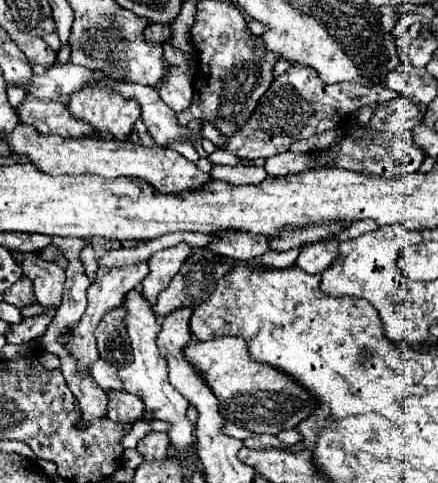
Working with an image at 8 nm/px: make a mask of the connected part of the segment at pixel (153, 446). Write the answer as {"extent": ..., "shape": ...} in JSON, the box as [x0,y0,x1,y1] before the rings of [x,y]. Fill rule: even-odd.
{"extent":[136,432,170,462],"shape":[[[152,432],[138,442],[136,450],[142,454],[144,462],[164,462],[170,452],[170,440],[164,432]]]}

